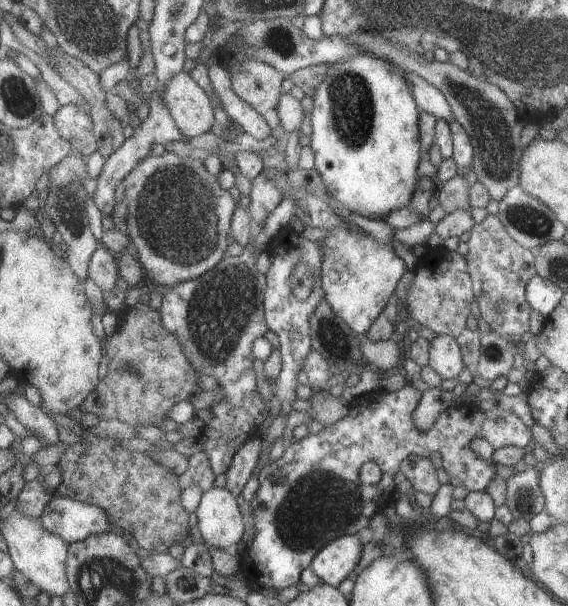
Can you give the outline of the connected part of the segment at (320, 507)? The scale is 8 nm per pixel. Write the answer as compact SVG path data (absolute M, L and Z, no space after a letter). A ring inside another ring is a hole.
M406 383L398 391L387 392L379 389L352 399L348 415L331 425L325 425L318 435L306 434L300 440L294 440L285 446L282 455L272 463L262 466L257 473L259 481L253 497L249 500L254 523L254 538L248 549L248 567L254 573L246 577L258 590L272 587L279 590L297 584L300 571L310 565L311 559L333 539L356 534L369 525L374 514L382 513L389 504L394 504L394 474L399 470L399 463L410 454L428 458L431 453L441 457L442 468L449 475L449 483L454 487L465 487L468 492L485 491L495 470L494 461L482 460L472 453L468 444L475 437L485 439L495 450L502 446L523 447L530 441L529 427L526 427L516 415L494 405L487 412L480 411L474 401L461 405L449 406L441 411L432 427L420 433L412 425L411 415L421 393ZM364 461L374 461L381 471L381 478L376 484L366 485L358 476L358 469Z

